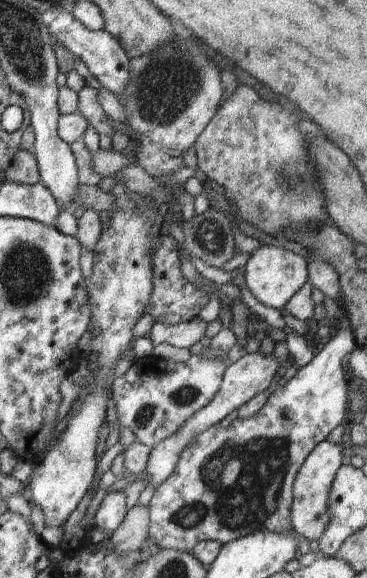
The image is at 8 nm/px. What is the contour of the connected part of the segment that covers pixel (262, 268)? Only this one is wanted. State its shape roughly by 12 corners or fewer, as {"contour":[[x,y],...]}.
{"contour":[[260,245],[245,264],[248,290],[282,309],[309,280],[307,260]]}

